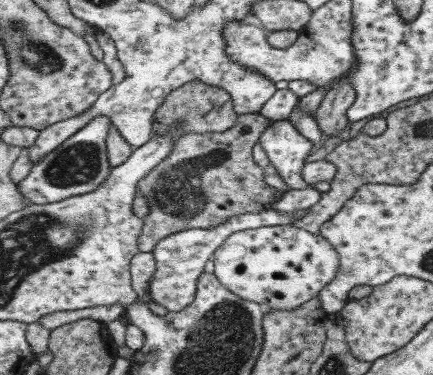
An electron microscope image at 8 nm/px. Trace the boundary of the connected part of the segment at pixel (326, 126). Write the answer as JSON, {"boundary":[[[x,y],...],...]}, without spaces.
{"boundary":[[[348,71],[325,93],[321,104],[314,110],[314,120],[321,134],[327,135],[328,138],[337,136],[339,130],[350,124],[346,118],[346,110],[353,104],[355,91],[351,89],[347,77]]]}

